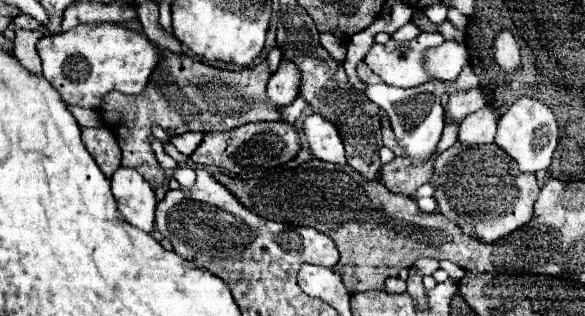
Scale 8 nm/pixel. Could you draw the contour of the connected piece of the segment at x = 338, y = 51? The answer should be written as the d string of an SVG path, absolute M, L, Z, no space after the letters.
M328 32L320 34L320 44L328 50L328 54L334 60L340 60L340 64L346 60L346 44L340 38L336 38L334 34L328 34Z

